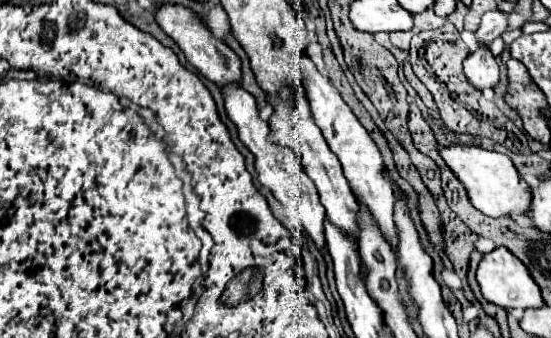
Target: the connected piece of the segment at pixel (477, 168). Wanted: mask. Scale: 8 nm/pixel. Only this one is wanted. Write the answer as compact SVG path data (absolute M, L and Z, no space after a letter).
M453 145L453 147L439 147L441 157L453 169L453 173L463 181L473 207L489 217L515 217L527 215L531 209L531 187L519 175L513 161L495 151L487 151L477 145Z

